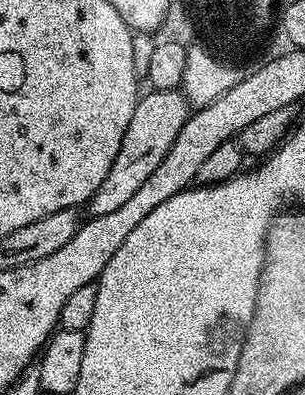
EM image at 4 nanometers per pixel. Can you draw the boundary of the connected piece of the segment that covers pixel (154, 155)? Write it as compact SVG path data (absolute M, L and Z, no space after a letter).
M153 89L142 96L135 107L135 115L131 115L131 123L127 123L127 131L123 135L123 143L119 147L119 155L115 155L115 163L111 163L111 171L107 171L107 179L95 191L91 202L92 216L107 215L107 211L115 211L122 203L127 203L139 187L143 187L155 167L163 163L163 155L171 151L171 143L189 118L191 106L185 99L184 92L176 89Z

